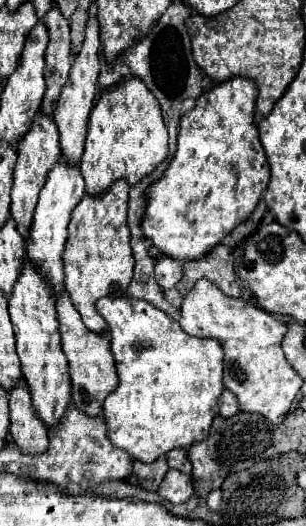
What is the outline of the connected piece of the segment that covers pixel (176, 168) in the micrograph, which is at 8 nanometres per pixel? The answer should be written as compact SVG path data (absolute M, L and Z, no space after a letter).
M237 77L219 83L209 91L203 91L201 97L197 97L195 107L181 117L177 153L161 175L161 179L157 179L145 191L145 213L141 219L143 235L163 255L177 261L197 261L205 257L211 247L219 245L257 207L261 193L269 183L269 167L253 121L255 97L255 83Z

